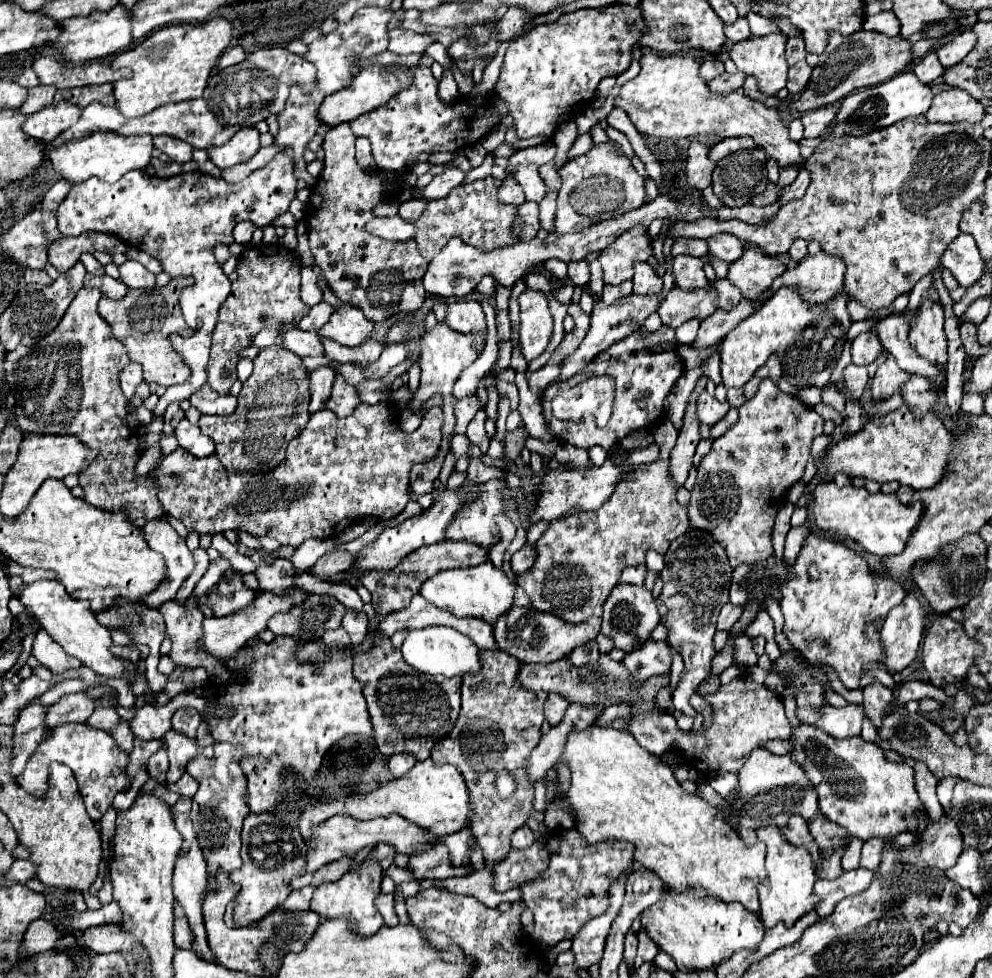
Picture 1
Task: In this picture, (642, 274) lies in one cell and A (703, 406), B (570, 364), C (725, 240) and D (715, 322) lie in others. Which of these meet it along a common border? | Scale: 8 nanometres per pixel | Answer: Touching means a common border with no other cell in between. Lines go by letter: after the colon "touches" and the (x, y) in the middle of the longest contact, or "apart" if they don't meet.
A: apart
B: touches (645, 295)
C: apart
D: apart

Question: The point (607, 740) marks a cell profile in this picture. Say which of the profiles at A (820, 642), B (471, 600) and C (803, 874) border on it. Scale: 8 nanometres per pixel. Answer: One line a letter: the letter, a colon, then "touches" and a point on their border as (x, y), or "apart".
A: apart
B: apart
C: touches (762, 881)

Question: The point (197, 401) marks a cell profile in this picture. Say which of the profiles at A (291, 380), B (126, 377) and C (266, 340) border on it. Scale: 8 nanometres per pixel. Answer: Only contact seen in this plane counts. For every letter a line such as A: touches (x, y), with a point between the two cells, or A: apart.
A: touches (223, 415)
B: apart
C: apart

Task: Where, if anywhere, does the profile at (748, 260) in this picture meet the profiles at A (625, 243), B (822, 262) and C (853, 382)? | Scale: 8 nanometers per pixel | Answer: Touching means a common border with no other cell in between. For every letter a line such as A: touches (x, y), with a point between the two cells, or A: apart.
A: apart
B: touches (776, 277)
C: apart

